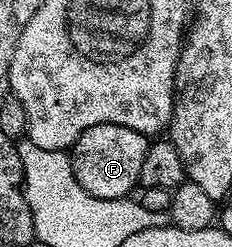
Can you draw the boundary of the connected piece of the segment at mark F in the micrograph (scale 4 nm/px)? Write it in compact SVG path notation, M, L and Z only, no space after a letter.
M92 125L80 133L68 154L72 161L72 169L76 173L76 181L84 185L88 193L97 199L125 199L131 194L133 187L139 186L140 169L144 165L144 153L148 153L151 140L147 136L136 133L136 129L128 129L124 125Z

